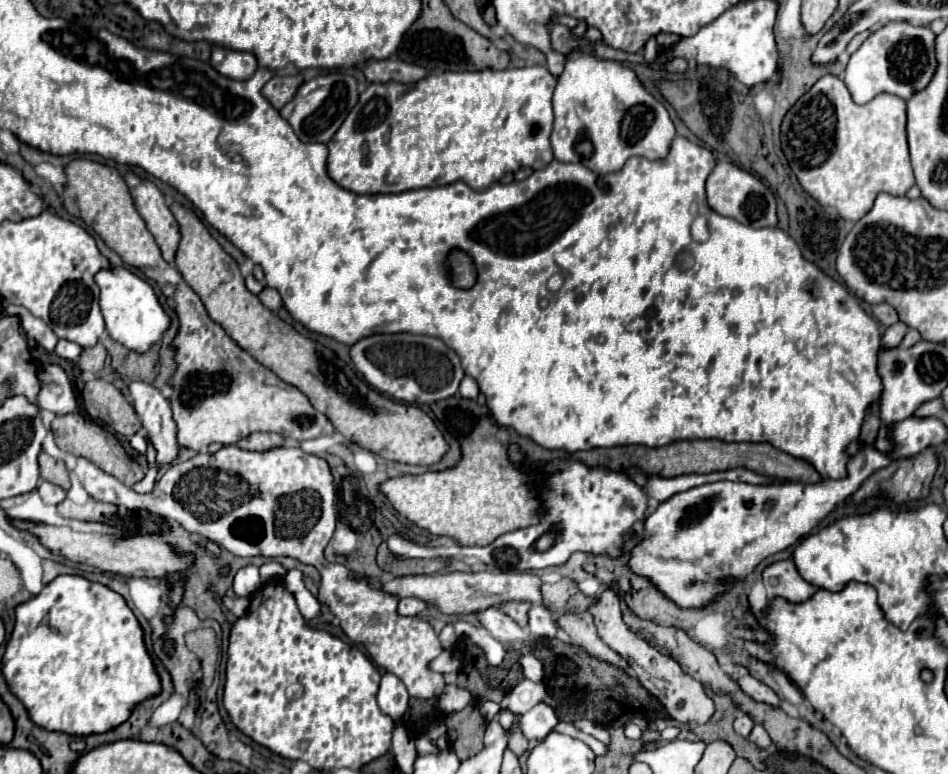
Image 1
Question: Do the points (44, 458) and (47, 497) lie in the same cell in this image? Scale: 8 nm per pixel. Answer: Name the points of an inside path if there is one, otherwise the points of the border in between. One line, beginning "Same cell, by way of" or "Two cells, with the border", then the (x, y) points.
Two cells, with the border (41, 480), (51, 482), (51, 484), (56, 484), (57, 486), (62, 486), (63, 490), (67, 491)

